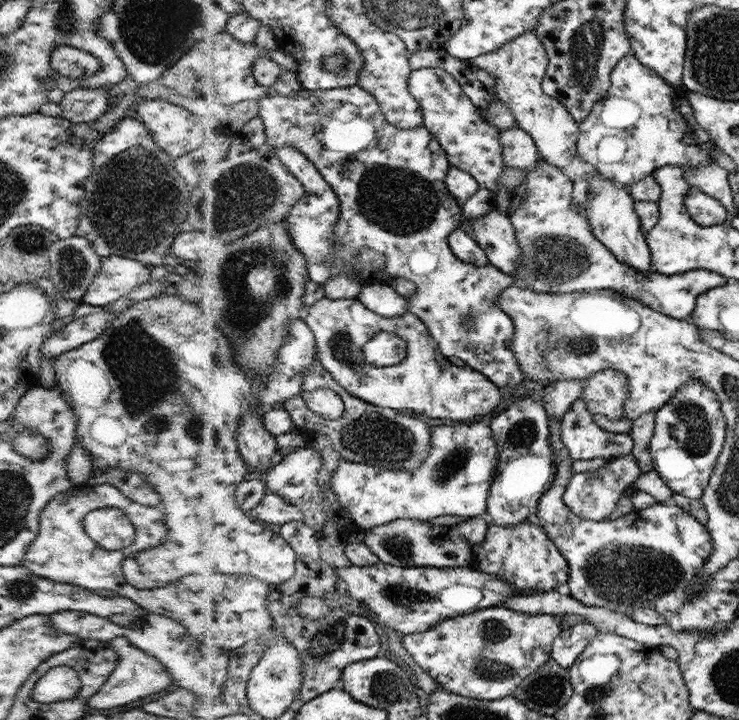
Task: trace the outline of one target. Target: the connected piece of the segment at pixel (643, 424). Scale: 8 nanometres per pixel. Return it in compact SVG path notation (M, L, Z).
M651 411L640 419L634 420L634 426L629 435L634 439L634 446L631 450L632 456L639 461L639 467L644 473L653 470L654 465L648 450L650 439L655 429L655 418L658 411Z

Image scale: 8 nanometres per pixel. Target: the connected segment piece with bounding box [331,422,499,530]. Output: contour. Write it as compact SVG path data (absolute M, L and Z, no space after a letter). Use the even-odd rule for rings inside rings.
M484 422L437 426L433 431L431 455L416 472L342 460L332 474L331 485L341 505L366 530L398 519L428 521L446 514L479 516L487 512L493 475L498 473L498 451L493 432Z

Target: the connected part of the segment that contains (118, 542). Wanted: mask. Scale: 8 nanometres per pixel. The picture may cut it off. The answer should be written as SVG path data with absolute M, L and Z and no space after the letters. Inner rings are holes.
M118 507L95 508L85 515L83 523L88 536L103 549L126 549L134 542L134 525Z

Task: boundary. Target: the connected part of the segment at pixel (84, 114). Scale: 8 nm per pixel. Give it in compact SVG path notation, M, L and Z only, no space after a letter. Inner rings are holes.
M79 87L67 92L60 101L62 116L73 123L92 123L100 118L114 103L109 103L108 87Z

